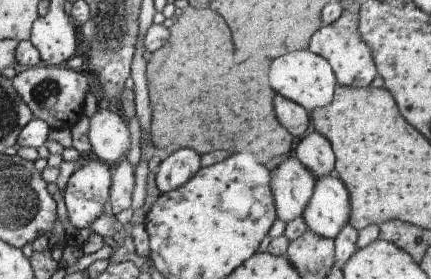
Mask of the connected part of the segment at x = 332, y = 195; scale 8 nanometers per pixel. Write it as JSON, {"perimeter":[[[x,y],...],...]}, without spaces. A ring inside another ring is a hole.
{"perimeter":[[[335,171],[326,174],[323,178],[315,180],[315,186],[304,208],[302,219],[306,222],[307,229],[312,230],[320,237],[334,238],[340,233],[342,226],[349,223],[351,215],[351,205],[349,191],[345,183],[338,177]]]}

